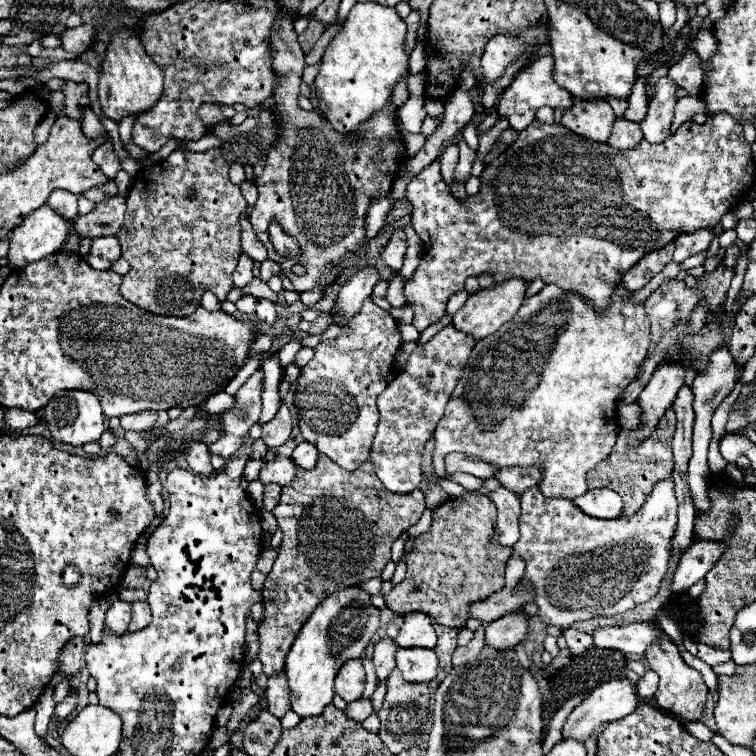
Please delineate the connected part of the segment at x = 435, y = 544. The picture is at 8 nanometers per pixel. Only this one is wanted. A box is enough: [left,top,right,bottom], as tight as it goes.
[385,492,513,628]

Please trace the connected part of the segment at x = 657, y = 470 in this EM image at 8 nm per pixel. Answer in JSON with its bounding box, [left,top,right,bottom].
[587,408,677,516]

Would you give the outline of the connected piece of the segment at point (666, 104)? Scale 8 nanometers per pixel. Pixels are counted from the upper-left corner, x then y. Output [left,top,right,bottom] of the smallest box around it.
[639,76,677,144]

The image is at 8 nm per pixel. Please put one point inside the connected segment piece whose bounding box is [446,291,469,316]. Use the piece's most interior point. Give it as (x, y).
(458, 300)

